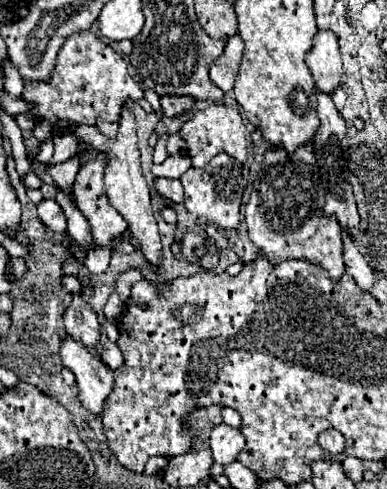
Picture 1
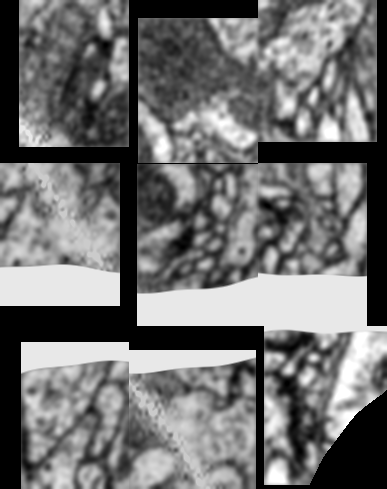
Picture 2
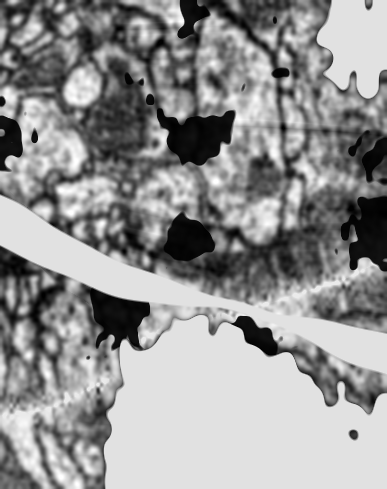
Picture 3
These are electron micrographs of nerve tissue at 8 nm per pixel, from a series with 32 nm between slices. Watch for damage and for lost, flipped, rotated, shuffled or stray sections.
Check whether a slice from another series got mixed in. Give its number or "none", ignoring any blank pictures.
none

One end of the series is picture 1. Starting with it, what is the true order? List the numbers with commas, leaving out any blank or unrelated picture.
1, 2, 3

